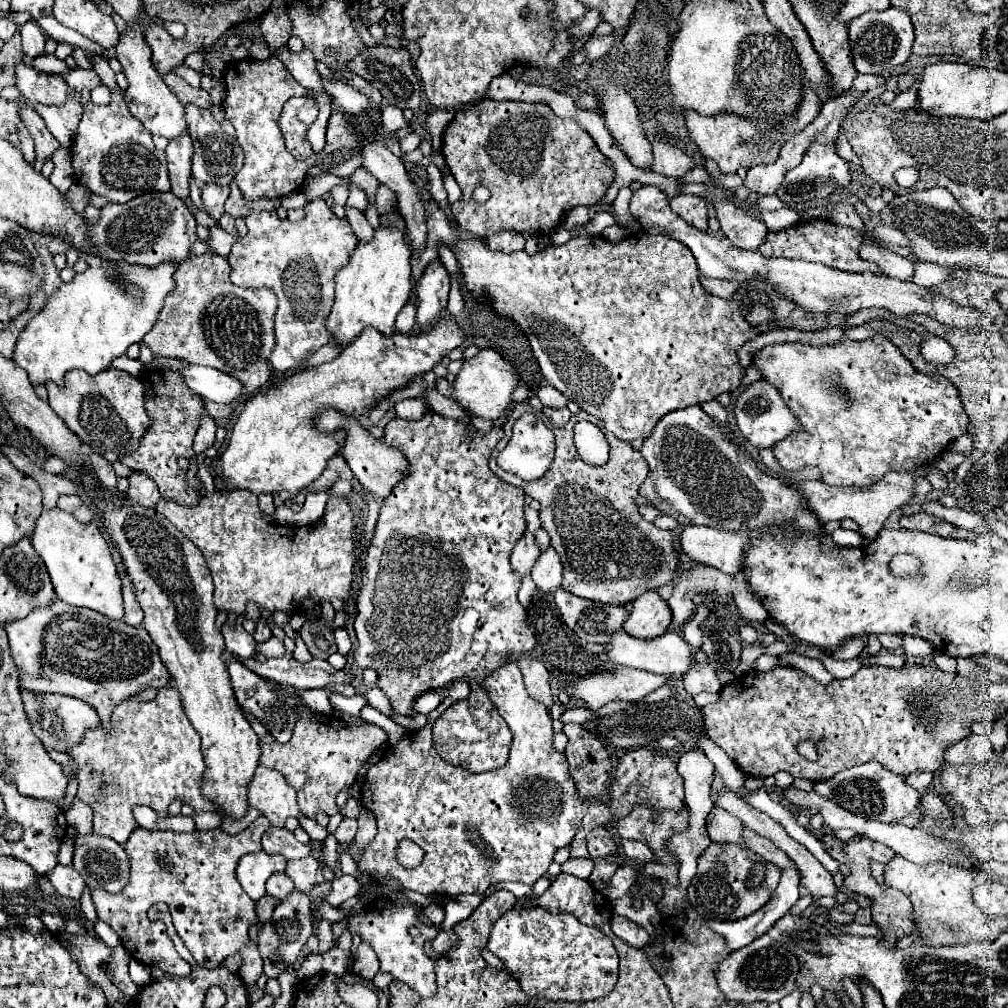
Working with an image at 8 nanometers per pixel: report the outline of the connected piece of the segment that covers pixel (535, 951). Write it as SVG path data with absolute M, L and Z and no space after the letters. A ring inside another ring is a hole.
M535 906L531 910L511 908L493 924L485 948L489 952L493 952L505 964L505 968L511 972L511 976L519 982L521 990L533 998L589 1002L589 1000L597 1000L597 998L609 994L617 982L619 956L611 939L597 928L581 924L569 912L553 914L541 906Z

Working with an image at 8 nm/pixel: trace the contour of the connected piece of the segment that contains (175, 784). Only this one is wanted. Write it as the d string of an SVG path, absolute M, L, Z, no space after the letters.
M175 688L159 690L151 702L127 698L111 714L111 732L105 736L103 728L89 730L83 742L69 750L69 756L77 764L77 796L93 808L93 834L97 836L125 844L137 828L131 814L135 804L147 804L159 814L167 814L169 802L181 798L181 802L193 806L197 812L213 810L213 804L199 792L205 770L199 734L185 718L181 694Z

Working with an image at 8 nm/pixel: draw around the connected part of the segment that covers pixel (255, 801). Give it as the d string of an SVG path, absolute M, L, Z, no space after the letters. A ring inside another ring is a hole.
M259 765L249 784L249 806L259 808L273 826L285 826L289 816L301 818L297 792L285 784L285 778L279 776L279 772L262 765Z

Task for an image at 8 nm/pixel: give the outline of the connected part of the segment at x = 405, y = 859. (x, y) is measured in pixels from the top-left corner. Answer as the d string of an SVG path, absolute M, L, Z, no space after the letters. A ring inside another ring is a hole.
M401 840L399 848L397 848L397 860L401 862L401 866L405 868L413 868L419 866L421 858L425 856L425 852L421 850L421 846L409 842L409 840Z

